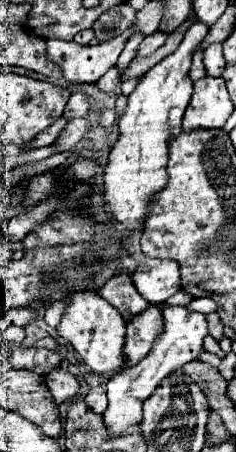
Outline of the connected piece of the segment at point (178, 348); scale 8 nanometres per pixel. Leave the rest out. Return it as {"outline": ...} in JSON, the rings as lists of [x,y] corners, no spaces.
{"outline":[[[173,306],[163,310],[163,332],[153,344],[151,352],[135,366],[125,368],[119,374],[113,374],[107,382],[107,396],[109,396],[109,408],[105,410],[103,418],[107,424],[107,430],[111,434],[121,434],[131,426],[141,424],[141,406],[149,398],[149,394],[159,386],[159,382],[169,376],[173,370],[181,368],[183,364],[195,360],[203,348],[203,340],[207,336],[207,320],[203,314],[191,312],[189,308]]]}

